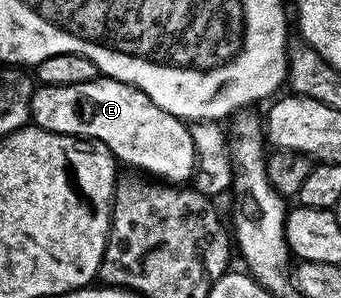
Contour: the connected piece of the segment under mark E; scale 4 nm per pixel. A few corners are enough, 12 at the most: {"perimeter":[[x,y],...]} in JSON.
{"perimeter":[[98,75],[38,84],[29,115],[102,141],[122,166],[192,178],[190,126]]}

